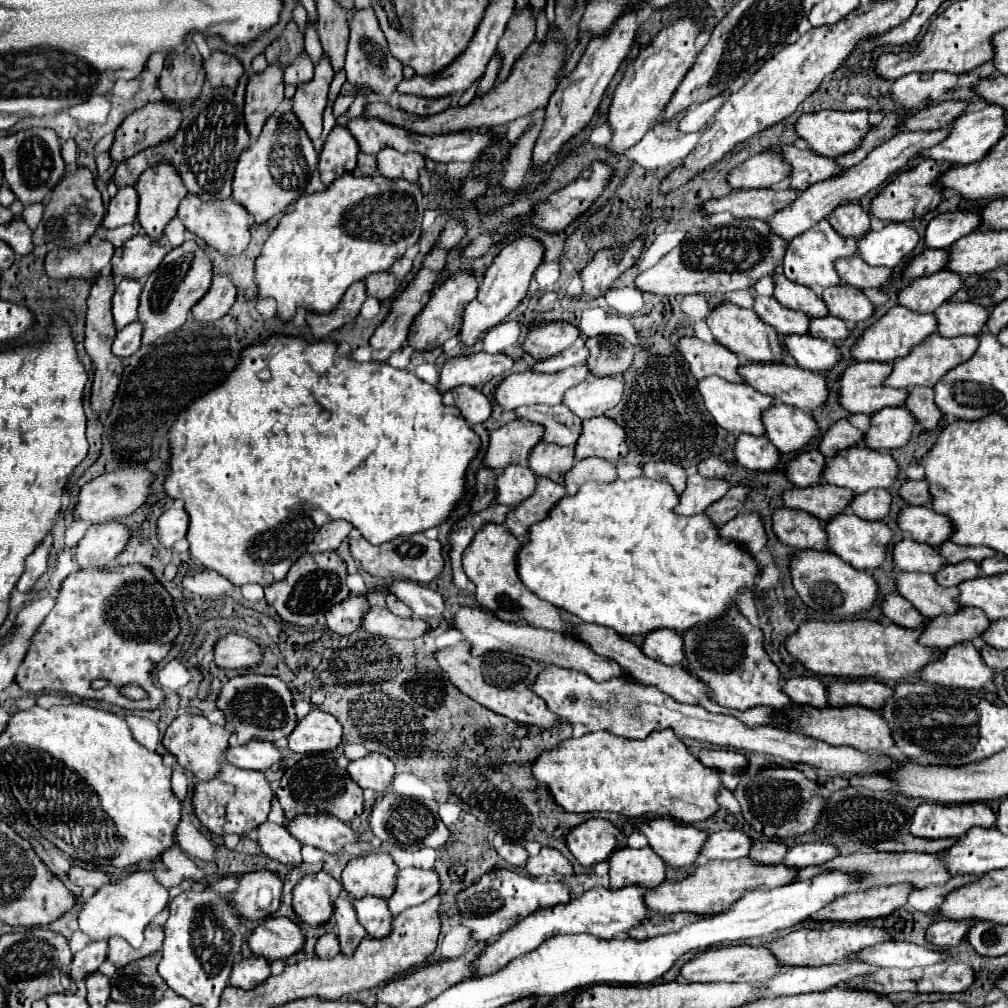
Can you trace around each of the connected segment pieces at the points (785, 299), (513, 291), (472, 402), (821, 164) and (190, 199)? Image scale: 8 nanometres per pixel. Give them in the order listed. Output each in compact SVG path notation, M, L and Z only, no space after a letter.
M773 274L773 284L775 284L773 296L779 304L793 308L793 310L801 310L809 318L827 316L823 300L811 288L791 282L789 278L785 278L785 274Z
M519 236L513 242L507 242L503 250L495 256L493 264L487 268L483 282L479 284L479 294L473 302L467 304L463 314L463 326L461 326L461 342L467 346L473 346L475 340L487 332L489 328L497 326L507 318L507 314L517 308L517 304L525 298L529 280L533 270L541 264L545 254L545 246L535 236Z
M457 386L443 394L445 406L459 408L461 416L467 420L469 426L485 422L491 414L491 402L487 396L483 396L473 386Z
M771 146L769 150L781 152L781 158L791 166L789 186L801 192L811 184L827 180L839 172L833 158L821 158L817 154L811 154L811 150L801 150L797 146Z
M187 194L177 210L177 218L181 220L181 224L193 232L195 236L203 238L209 246L215 246L217 250L237 256L241 254L247 244L249 244L249 214L247 210L235 202L233 198L229 200L217 200L217 202L201 202L201 198L197 198L195 194Z

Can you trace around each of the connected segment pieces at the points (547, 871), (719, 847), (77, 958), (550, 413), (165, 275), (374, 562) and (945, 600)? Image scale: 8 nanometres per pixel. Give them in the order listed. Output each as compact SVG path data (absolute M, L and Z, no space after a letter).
M541 848L537 856L531 856L527 860L525 868L531 876L565 876L573 872L569 860L555 848Z
M721 830L709 834L709 842L705 842L701 850L701 858L705 860L737 860L749 856L753 840L739 830Z
M105 940L89 942L83 950L79 950L73 956L73 962L71 962L71 968L69 968L71 978L75 982L77 980L83 980L87 974L95 972L105 958L107 958L107 942Z
M563 404L557 406L521 406L515 410L515 416L525 422L537 422L545 428L541 442L553 442L561 446L573 446L577 434L581 432L581 418L571 414Z
M187 240L181 246L173 248L159 268L151 272L147 278L143 292L141 292L141 304L139 304L139 320L145 326L143 330L143 344L155 342L157 338L163 338L165 334L181 328L185 324L187 312L205 296L209 290L213 278L213 262L207 256L207 252L195 242Z
M423 532L411 534L411 536L397 536L381 546L369 544L365 538L357 536L349 540L351 556L373 576L385 578L385 580L413 580L413 582L431 582L441 570L443 570L443 556L441 556L441 544L437 540L429 540Z
M895 572L897 592L925 618L943 614L945 610L957 610L957 588L943 588L935 582L933 574L919 572Z

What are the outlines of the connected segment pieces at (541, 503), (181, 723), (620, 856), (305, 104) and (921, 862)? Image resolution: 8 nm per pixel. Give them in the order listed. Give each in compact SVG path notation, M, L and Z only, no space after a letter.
M539 476L537 478L537 486L535 492L525 498L525 502L521 502L519 506L515 506L513 510L507 512L507 520L505 526L509 528L511 534L515 534L521 542L527 542L527 528L535 522L539 522L541 518L547 516L547 512L551 510L551 506L565 494L565 488L555 484L549 478Z
M181 714L177 716L165 736L163 736L163 746L165 750L169 750L181 768L185 768L187 772L191 772L197 780L205 782L209 778L215 776L219 764L217 760L221 758L221 754L227 750L229 746L229 732L223 728L223 726L217 726L217 724L211 724L205 716L195 716L195 714Z
M649 846L647 848L619 848L611 854L609 858L609 876L611 876L611 888L621 888L621 886L645 886L645 888L655 888L665 880L665 872L667 872L667 864L665 860L661 860Z
M323 54L315 66L313 80L305 82L303 86L297 86L293 112L297 112L297 116L303 122L311 140L321 136L321 124L323 124L321 120L323 120L323 110L327 104L329 84L333 80L333 76L335 76L335 72L333 72L331 60L327 54Z
M857 852L857 854L849 854L849 856L841 856L835 858L833 862L829 862L829 866L813 866L813 868L801 868L801 874L797 874L795 880L805 880L811 878L813 874L819 874L821 870L831 868L831 870L865 870L865 882L861 884L863 888L875 888L875 886L889 886L889 884L913 884L915 888L925 888L931 884L945 884L947 880L951 880L951 872L945 866L945 862L941 862L941 858L937 854L917 854L917 852Z

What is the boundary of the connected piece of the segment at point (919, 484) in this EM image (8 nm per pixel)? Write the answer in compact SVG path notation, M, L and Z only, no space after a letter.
M905 480L903 486L899 488L899 496L907 504L917 504L917 506L927 506L929 504L929 492L927 492L927 482L925 480Z

